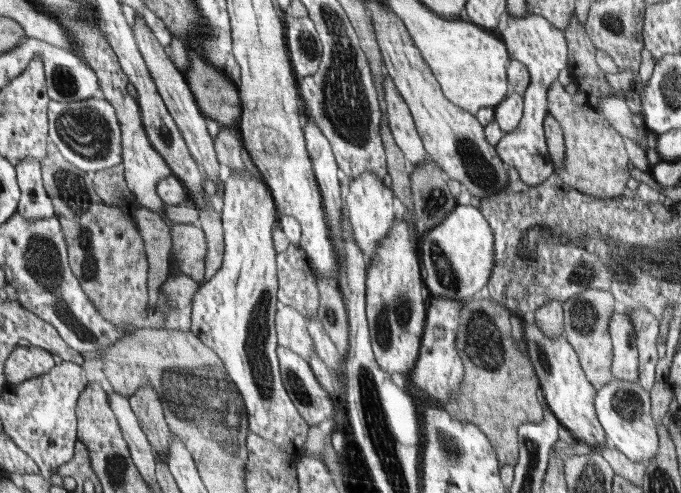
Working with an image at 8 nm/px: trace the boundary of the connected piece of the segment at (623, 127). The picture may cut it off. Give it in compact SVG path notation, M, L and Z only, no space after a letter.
M616 95L603 96L601 98L601 113L608 122L620 131L626 138L631 138L634 142L644 146L644 149L647 150L646 138L649 134L649 130L645 126L636 126L632 119L634 118L633 113L630 111L630 108L626 105L626 101Z

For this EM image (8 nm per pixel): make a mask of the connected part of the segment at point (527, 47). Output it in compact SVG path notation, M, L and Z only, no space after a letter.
M526 13L521 17L508 15L506 22L506 28L499 34L507 41L508 52L511 52L512 58L524 63L528 69L530 82L523 94L523 116L520 123L513 131L503 135L495 148L504 164L518 170L519 178L524 184L536 186L554 172L551 156L548 156L544 142L544 116L548 108L546 94L550 84L558 78L558 72L568 66L570 52L566 52L567 40L564 40L564 33L547 17L536 13Z

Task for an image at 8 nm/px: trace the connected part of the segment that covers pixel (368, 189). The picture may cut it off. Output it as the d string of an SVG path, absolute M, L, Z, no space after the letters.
M371 172L361 174L351 182L348 182L344 199L347 217L352 227L352 234L360 252L367 260L368 267L368 264L371 264L371 260L373 260L373 256L375 256L375 252L377 252L379 240L385 238L390 232L397 212L397 203L393 197L392 189L386 187L382 180Z

